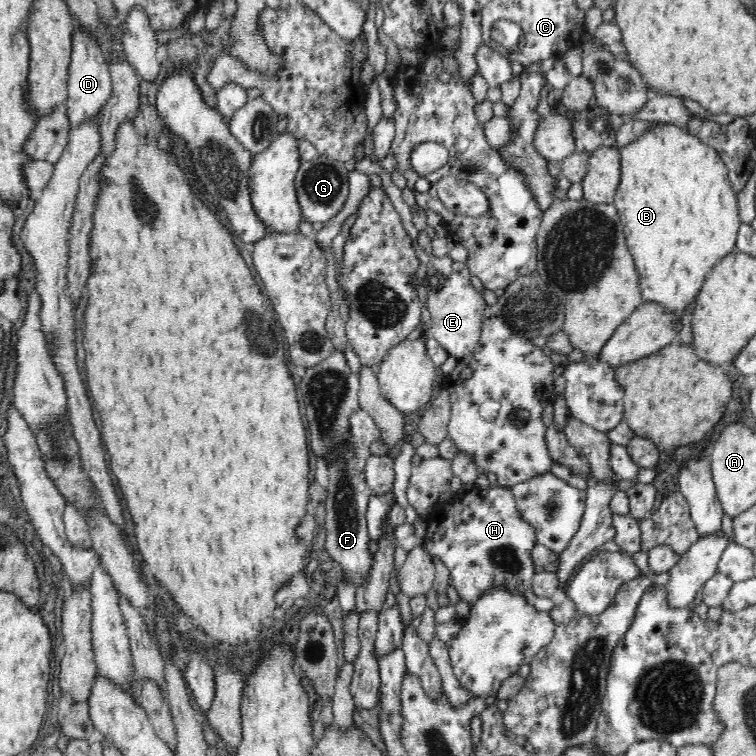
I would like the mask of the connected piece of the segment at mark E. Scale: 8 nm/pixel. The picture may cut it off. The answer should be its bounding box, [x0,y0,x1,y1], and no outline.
[424,271,487,359]

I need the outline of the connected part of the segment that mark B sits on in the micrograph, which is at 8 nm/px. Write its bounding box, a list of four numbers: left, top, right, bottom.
[614,123,740,322]

